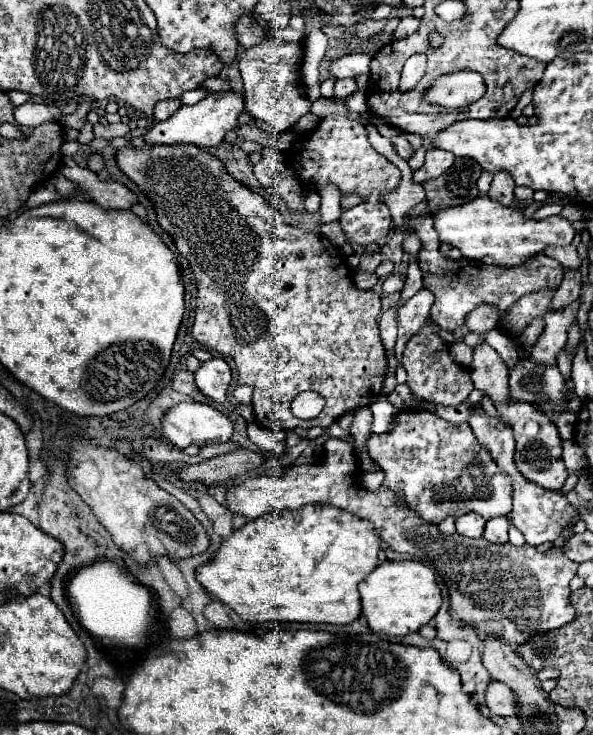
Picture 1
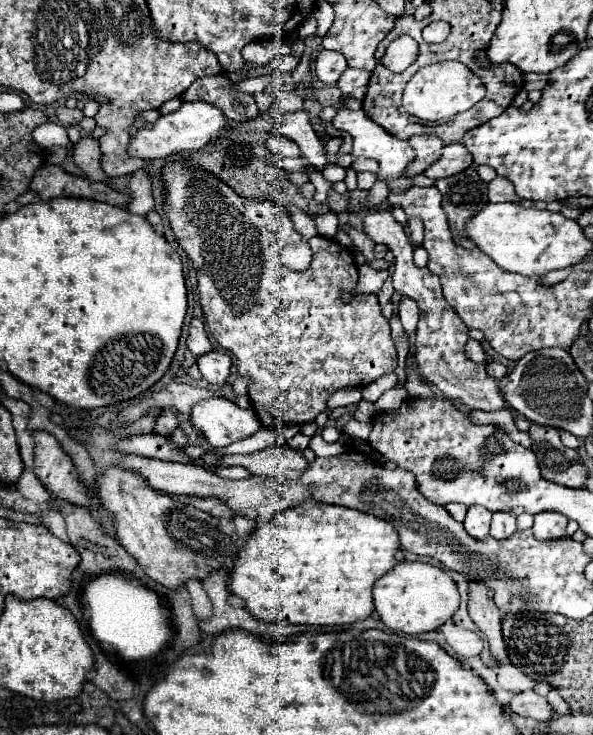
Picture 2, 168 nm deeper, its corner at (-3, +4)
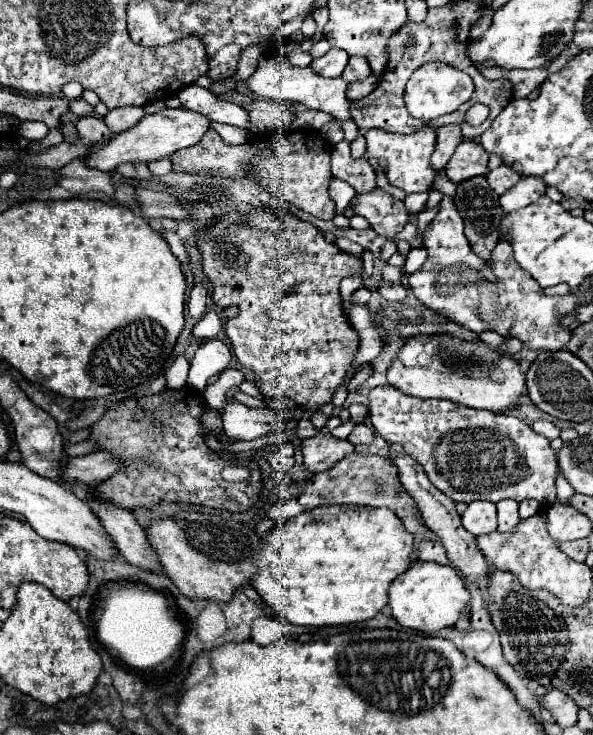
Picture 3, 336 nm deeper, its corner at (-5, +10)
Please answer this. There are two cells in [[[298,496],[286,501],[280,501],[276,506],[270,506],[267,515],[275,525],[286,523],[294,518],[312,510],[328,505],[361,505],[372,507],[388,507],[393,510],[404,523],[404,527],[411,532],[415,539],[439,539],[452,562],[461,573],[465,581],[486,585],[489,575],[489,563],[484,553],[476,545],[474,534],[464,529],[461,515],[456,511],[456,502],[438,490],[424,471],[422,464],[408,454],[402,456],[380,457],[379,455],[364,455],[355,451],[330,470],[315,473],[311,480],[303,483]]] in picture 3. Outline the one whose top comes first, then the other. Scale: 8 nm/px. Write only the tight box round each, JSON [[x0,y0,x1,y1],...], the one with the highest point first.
[[267,451,434,539],[389,454,489,585]]

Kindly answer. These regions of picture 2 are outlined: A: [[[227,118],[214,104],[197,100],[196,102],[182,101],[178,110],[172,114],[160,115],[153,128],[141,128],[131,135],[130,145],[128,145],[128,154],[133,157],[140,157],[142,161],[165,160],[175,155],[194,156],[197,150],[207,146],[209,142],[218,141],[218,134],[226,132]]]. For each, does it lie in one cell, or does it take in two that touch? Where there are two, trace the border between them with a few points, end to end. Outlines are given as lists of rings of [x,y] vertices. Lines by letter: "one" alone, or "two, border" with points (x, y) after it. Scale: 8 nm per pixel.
A: one

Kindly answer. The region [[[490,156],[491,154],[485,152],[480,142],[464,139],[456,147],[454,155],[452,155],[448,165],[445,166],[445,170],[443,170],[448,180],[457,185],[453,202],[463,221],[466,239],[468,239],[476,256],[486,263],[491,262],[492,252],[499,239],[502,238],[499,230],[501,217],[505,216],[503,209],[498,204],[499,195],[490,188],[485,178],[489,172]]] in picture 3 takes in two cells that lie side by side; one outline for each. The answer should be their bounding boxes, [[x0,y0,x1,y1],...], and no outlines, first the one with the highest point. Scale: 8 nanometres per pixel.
[[445,139,491,184],[453,176,505,262]]

